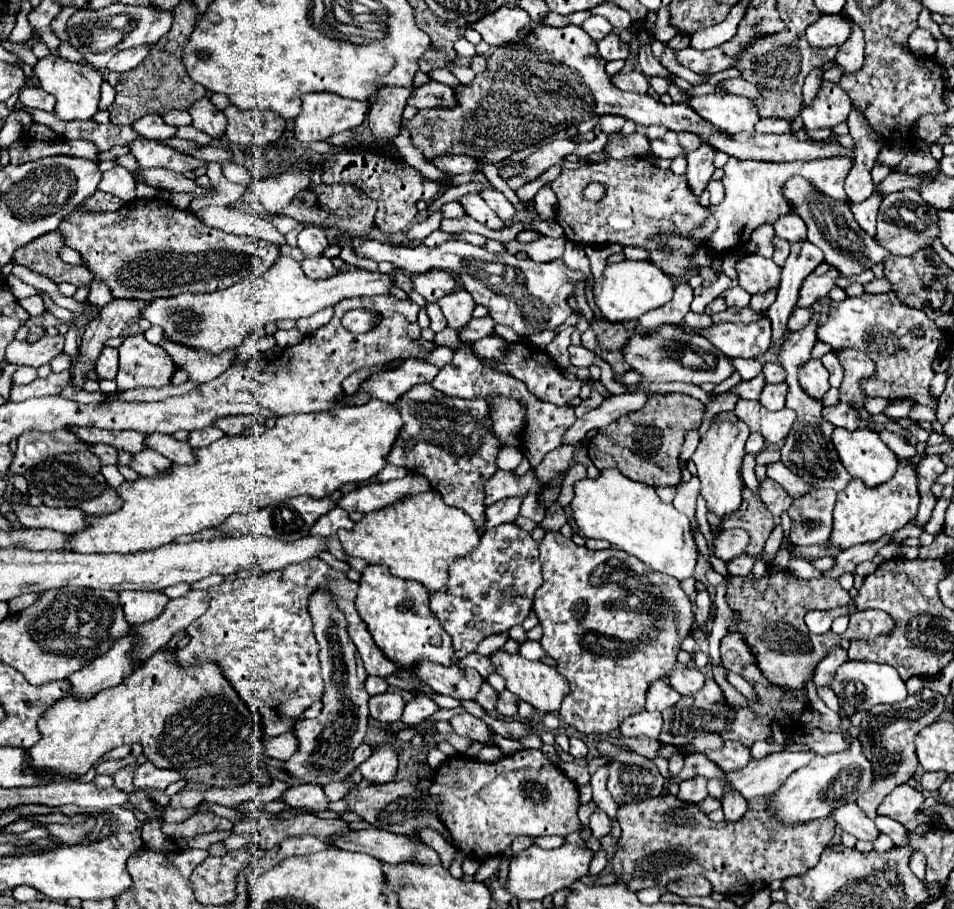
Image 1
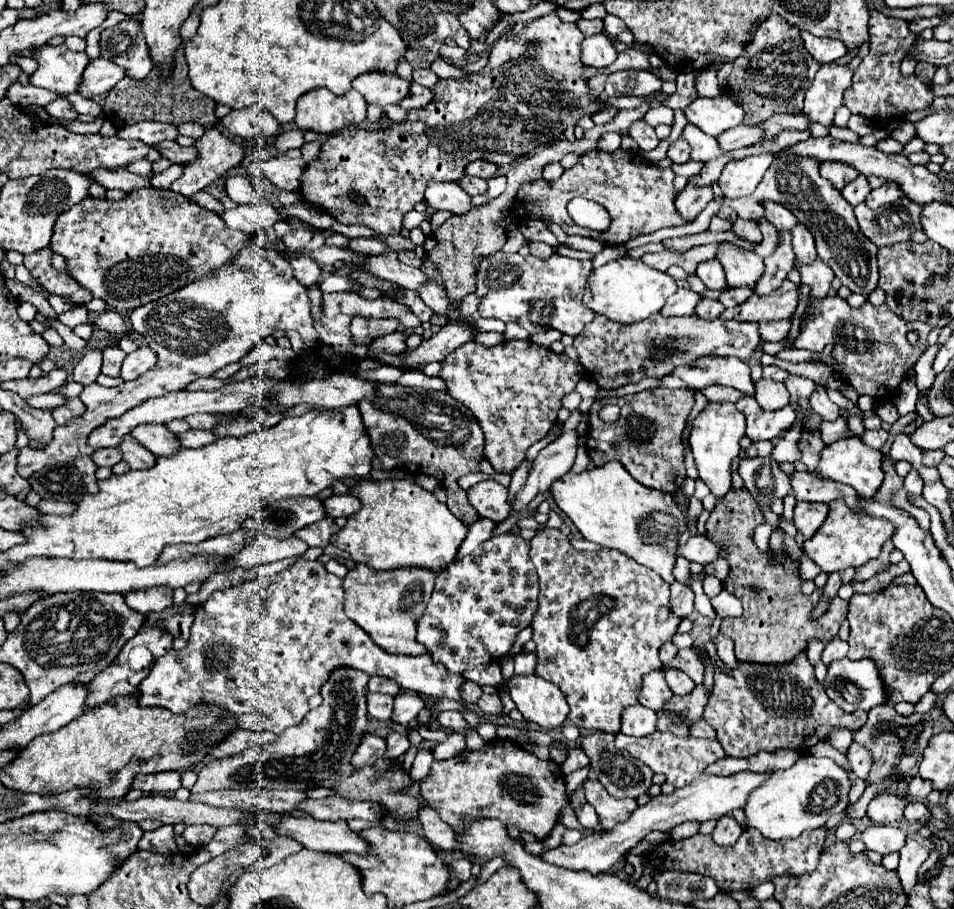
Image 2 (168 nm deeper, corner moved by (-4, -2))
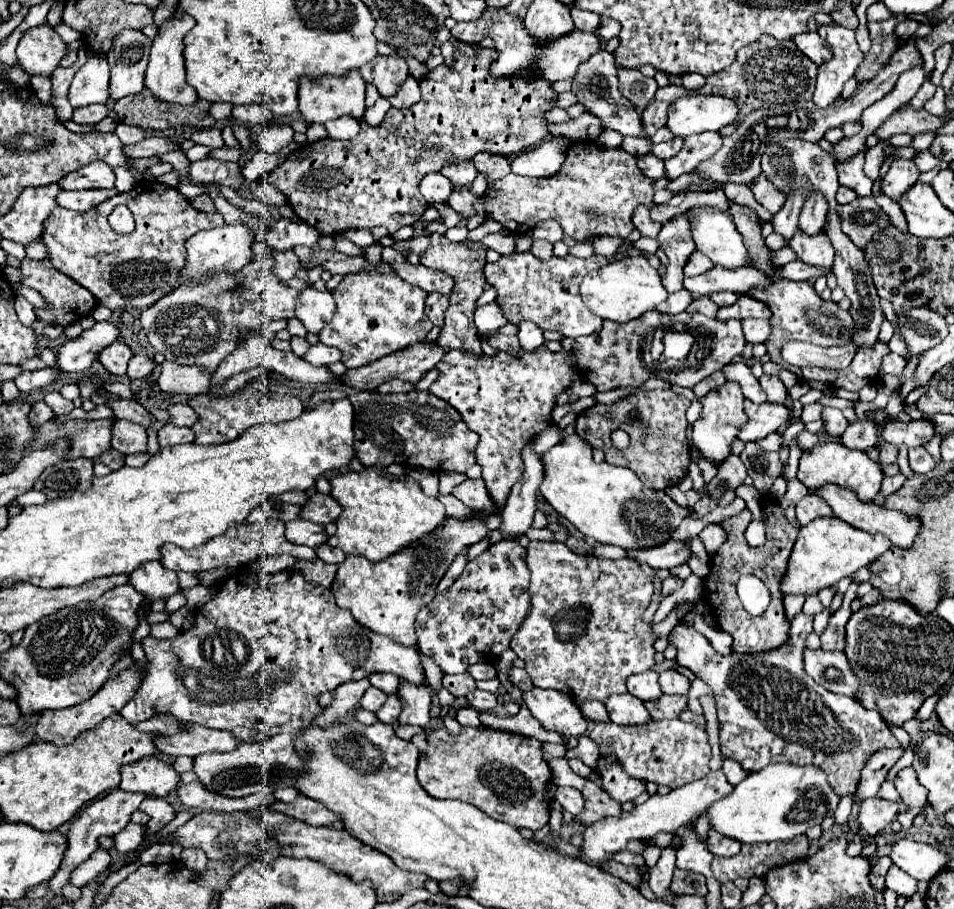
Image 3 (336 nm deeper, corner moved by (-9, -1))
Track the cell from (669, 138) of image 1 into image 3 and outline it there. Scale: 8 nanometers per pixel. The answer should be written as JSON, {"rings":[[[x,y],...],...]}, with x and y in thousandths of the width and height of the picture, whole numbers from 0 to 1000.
{"rings":[[[634,54],[626,56],[619,61],[613,69],[607,72],[605,80],[601,83],[601,96],[599,102],[605,107],[605,113],[613,118],[615,124],[624,127],[630,131],[630,138],[634,142],[649,144],[651,149],[661,149],[661,151],[676,151],[674,140],[672,140],[672,127],[670,122],[649,102],[647,98],[647,76],[645,76],[645,65],[640,58]]]}

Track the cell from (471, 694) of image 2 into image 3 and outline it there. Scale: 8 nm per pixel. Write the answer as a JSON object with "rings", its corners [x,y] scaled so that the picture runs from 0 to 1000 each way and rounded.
{"rings":[[[492,740],[464,743],[464,756],[471,758],[471,762],[477,767],[487,767],[492,760],[498,758],[498,747]]]}

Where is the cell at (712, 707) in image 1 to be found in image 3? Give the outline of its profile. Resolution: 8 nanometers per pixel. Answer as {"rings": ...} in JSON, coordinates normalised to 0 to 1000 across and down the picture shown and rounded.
{"rings":[[[693,765],[689,771],[678,771],[676,780],[684,791],[705,791],[720,778],[718,765]]]}

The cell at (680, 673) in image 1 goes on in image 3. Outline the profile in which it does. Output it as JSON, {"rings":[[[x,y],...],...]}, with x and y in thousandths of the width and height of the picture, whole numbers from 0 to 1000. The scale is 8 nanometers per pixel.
{"rings":[[[705,736],[695,738],[695,740],[691,743],[691,754],[693,754],[693,760],[695,760],[697,765],[720,762],[720,760],[722,760],[722,756],[724,756],[722,747],[720,747],[718,743],[714,743],[714,740],[710,740],[710,738],[705,738]]]}

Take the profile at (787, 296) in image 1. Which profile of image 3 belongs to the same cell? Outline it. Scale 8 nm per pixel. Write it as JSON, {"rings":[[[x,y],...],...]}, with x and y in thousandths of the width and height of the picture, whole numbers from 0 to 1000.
{"rings":[[[852,210],[840,230],[838,252],[844,254],[846,259],[854,259],[863,254],[865,237],[867,237],[867,219],[858,210]]]}

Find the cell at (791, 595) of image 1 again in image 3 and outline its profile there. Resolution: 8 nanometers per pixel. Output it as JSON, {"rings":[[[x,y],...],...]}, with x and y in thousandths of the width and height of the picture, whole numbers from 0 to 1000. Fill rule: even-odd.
{"rings":[[[802,545],[798,553],[800,562],[800,575],[804,582],[804,595],[798,602],[785,602],[781,597],[782,576],[789,572],[788,564],[781,559],[775,567],[767,568],[766,571],[758,573],[756,580],[762,584],[764,593],[758,597],[758,602],[749,608],[745,615],[745,626],[743,633],[737,637],[737,661],[743,666],[745,677],[749,679],[752,688],[768,699],[768,716],[770,718],[798,718],[808,712],[817,712],[817,707],[825,705],[825,694],[827,694],[827,683],[823,681],[821,672],[821,652],[817,650],[817,633],[821,633],[821,624],[825,624],[825,611],[829,611],[829,602],[835,593],[838,586],[838,575],[825,573],[817,551],[810,545]],[[787,630],[796,635],[808,650],[808,666],[804,668],[804,674],[796,679],[787,679],[785,674],[779,672],[773,652],[768,648],[770,639],[775,633]]]}

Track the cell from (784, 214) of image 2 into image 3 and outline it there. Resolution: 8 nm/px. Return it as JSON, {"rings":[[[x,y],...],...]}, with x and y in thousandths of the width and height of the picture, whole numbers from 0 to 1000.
{"rings":[[[800,190],[794,193],[794,195],[787,199],[785,208],[789,210],[794,223],[798,223],[798,226],[800,226],[802,230],[806,230],[808,234],[814,234],[814,232],[821,228],[821,223],[823,223],[821,210],[817,212],[817,210],[812,208],[812,204],[802,197]]]}

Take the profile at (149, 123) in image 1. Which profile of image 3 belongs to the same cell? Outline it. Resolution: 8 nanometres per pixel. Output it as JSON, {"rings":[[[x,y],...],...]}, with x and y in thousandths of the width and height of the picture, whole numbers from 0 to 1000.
{"rings":[[[125,135],[123,142],[121,142],[121,149],[127,153],[129,160],[142,160],[142,157],[146,157],[148,153],[152,153],[150,142],[139,140],[139,138],[133,138],[133,135]]]}

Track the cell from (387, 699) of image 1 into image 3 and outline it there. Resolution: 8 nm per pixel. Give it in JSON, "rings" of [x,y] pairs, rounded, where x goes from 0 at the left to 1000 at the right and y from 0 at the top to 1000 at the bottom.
{"rings":[[[387,756],[387,758],[383,760],[383,765],[378,767],[376,776],[378,776],[381,780],[385,780],[385,782],[395,782],[395,780],[404,773],[404,769],[406,769],[406,765],[401,765],[401,760],[397,760],[397,758],[393,758],[393,756]]]}

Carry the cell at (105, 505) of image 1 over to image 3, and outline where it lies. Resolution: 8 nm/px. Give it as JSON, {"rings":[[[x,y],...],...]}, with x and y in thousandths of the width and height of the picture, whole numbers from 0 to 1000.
{"rings":[[[28,540],[28,542],[24,542],[24,545],[20,545],[18,549],[16,549],[20,556],[24,556],[24,558],[28,558],[28,556],[43,556],[43,553],[47,553],[49,551],[49,547],[45,545],[45,542],[41,542],[41,540]]]}

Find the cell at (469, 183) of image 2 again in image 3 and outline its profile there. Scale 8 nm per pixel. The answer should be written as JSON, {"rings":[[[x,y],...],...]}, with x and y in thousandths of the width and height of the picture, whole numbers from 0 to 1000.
{"rings":[[[471,177],[464,182],[462,188],[475,204],[494,204],[498,197],[498,182],[496,177]]]}

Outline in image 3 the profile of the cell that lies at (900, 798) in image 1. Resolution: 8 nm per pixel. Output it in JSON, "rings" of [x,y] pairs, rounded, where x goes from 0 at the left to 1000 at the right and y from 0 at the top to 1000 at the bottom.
{"rings":[[[907,879],[900,888],[900,910],[915,919],[921,919],[936,901],[940,901],[942,888],[936,881],[928,881],[928,879]]]}

